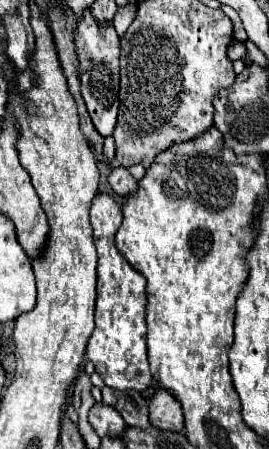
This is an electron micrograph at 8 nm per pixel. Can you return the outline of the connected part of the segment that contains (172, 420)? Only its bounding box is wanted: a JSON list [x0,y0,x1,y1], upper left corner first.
[149,388,183,430]

